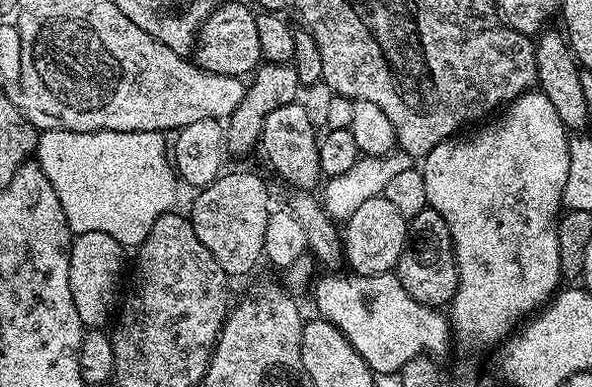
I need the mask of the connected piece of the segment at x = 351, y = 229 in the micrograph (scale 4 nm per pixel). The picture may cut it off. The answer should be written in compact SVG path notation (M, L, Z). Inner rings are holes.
M384 195L362 202L362 206L358 206L354 214L350 214L342 228L347 267L357 276L377 276L379 272L395 269L400 256L410 243L408 226L406 217L398 214L398 209L391 202L386 202Z

